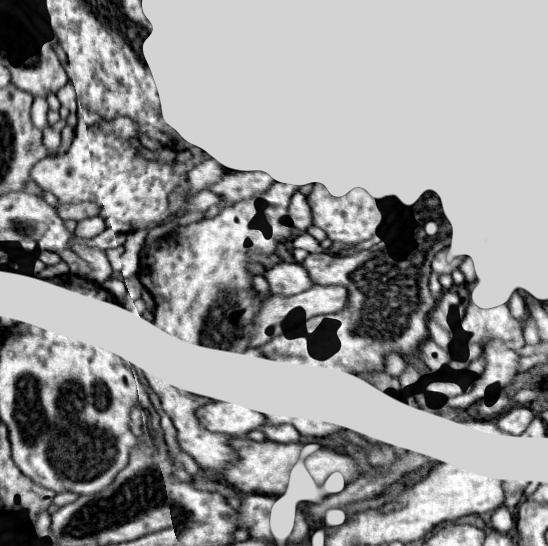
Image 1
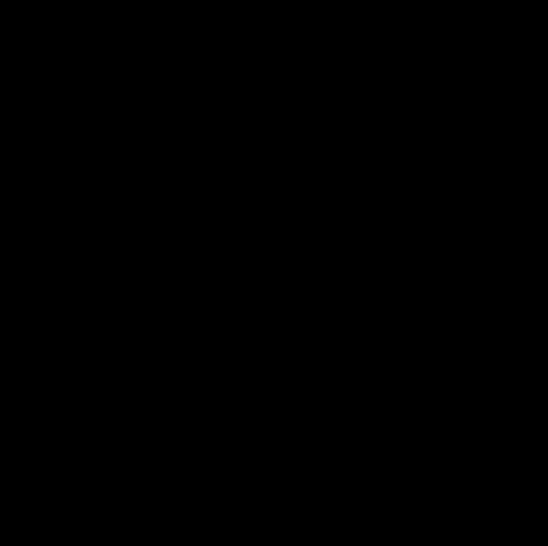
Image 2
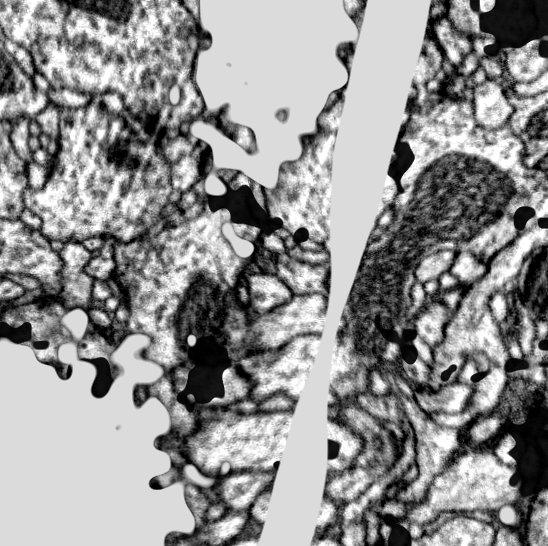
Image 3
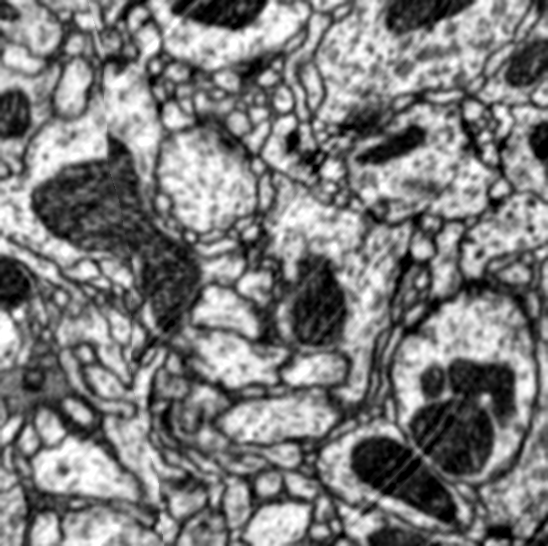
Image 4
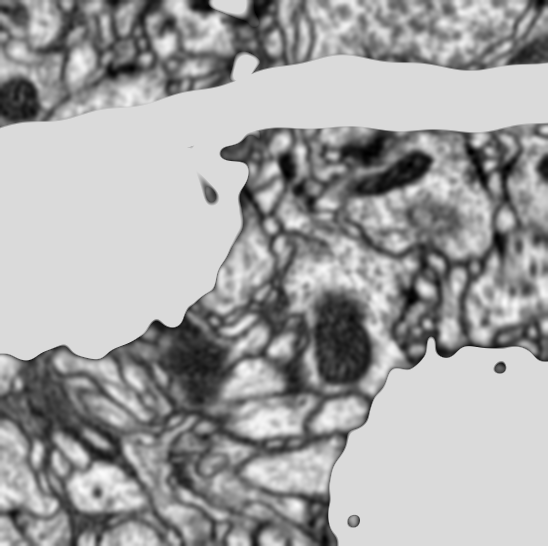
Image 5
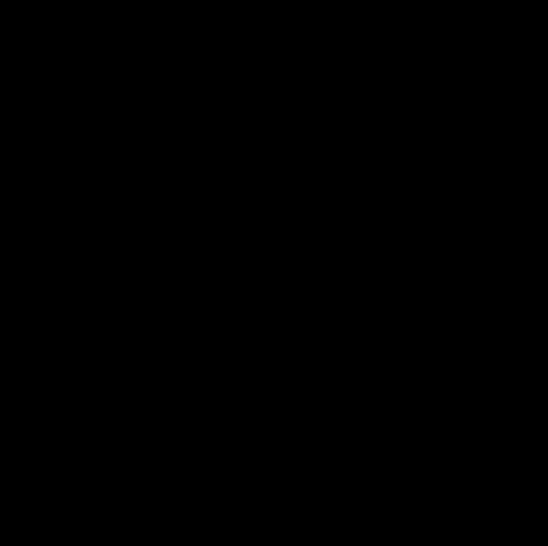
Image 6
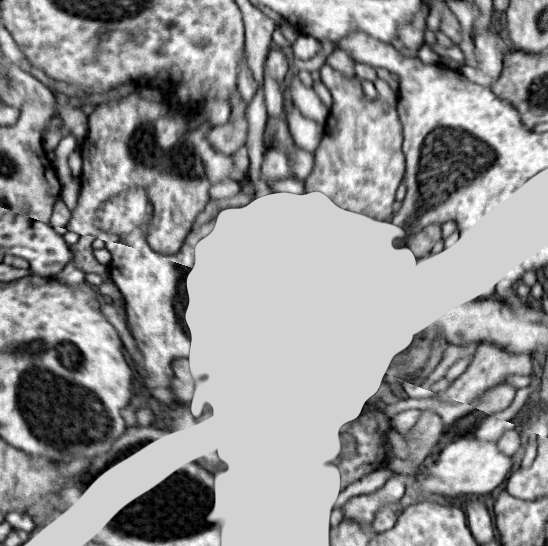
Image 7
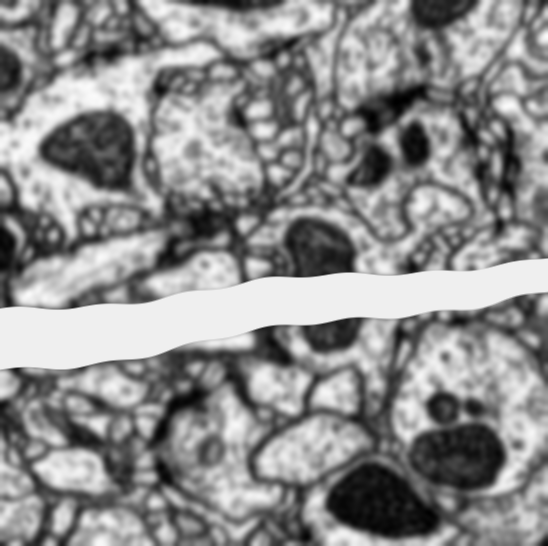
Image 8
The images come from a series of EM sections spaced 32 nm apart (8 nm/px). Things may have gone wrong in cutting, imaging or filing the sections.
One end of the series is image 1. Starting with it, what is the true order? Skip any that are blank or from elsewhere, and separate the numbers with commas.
1, 3, 4, 5, 7, 8

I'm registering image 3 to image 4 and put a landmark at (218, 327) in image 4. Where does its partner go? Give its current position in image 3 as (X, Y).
(314, 334)

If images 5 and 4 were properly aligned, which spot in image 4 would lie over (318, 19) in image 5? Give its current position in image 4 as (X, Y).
(328, 77)

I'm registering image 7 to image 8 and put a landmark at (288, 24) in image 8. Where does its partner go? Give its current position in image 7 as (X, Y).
(287, 0)

